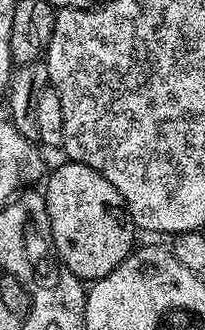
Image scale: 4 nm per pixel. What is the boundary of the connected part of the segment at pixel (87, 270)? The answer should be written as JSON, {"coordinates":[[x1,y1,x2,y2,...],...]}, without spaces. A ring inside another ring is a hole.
{"coordinates":[[75,160,62,162,52,172,45,177,44,195,52,226,52,242,62,264,83,282,93,282,112,274,112,270,116,270,136,247,136,229,130,221,124,198,120,198,120,190,116,190,104,174,96,174,92,166,84,166]]}

